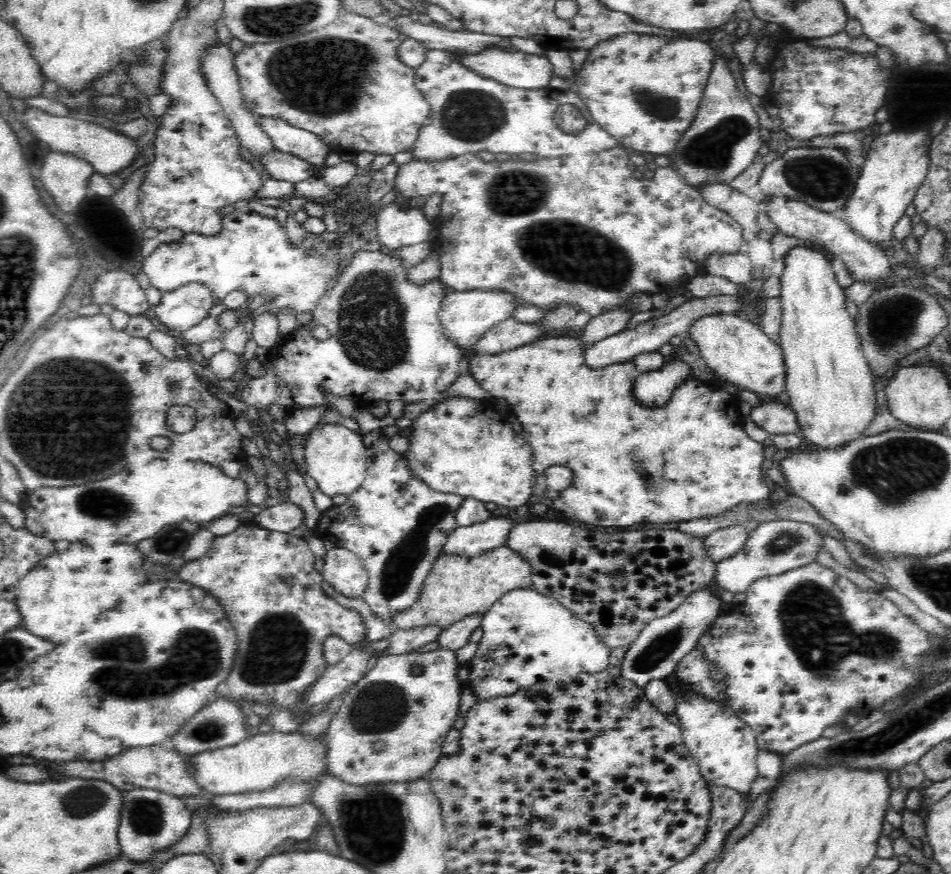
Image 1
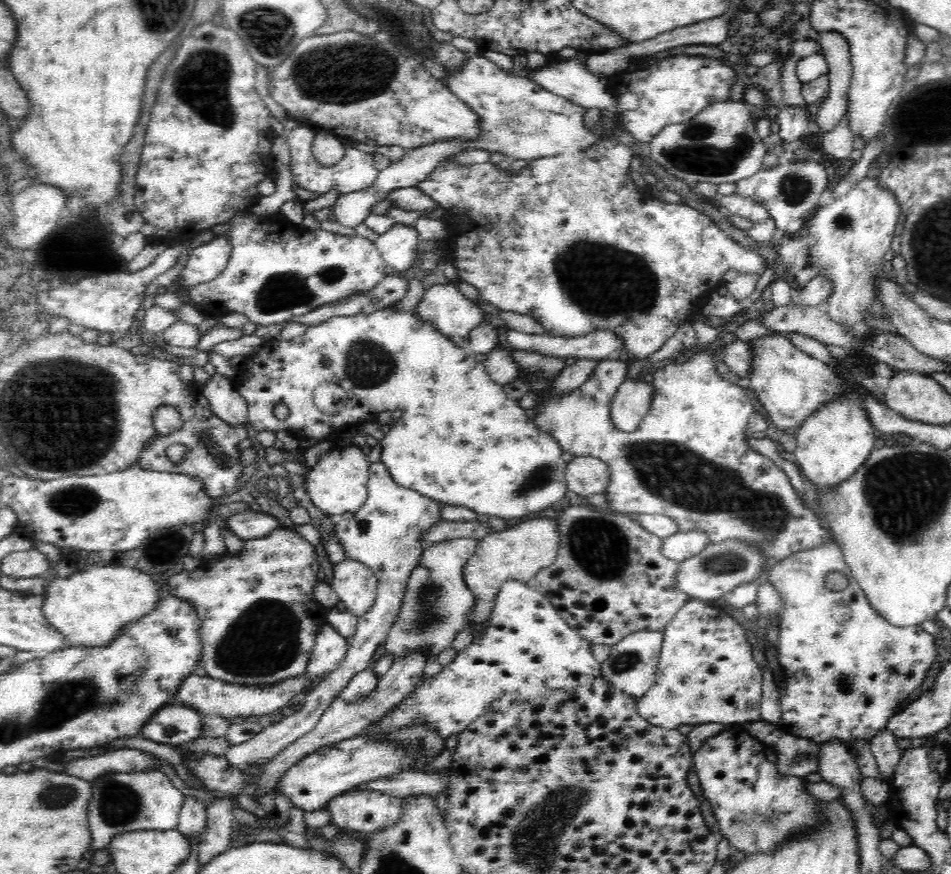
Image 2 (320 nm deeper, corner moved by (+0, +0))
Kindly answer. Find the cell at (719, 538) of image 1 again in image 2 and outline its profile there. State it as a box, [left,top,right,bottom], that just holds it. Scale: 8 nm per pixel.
[661,531,710,562]

